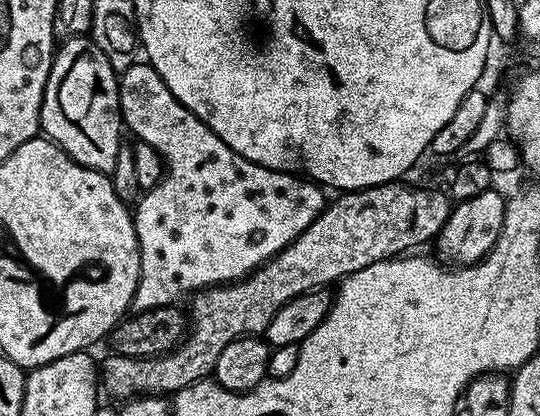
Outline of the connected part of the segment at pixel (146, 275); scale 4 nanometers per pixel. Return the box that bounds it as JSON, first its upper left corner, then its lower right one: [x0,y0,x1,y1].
[118,62,326,312]

